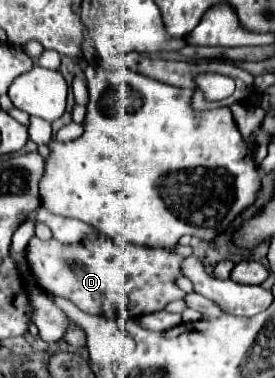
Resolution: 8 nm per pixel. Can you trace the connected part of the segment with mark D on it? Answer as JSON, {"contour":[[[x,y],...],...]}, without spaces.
{"contour":[[[38,237],[28,243],[28,263],[42,289],[70,299],[76,307],[90,315],[112,317],[114,311],[116,319],[162,311],[168,303],[184,299],[186,293],[174,283],[182,275],[182,259],[184,257],[166,249],[148,249],[130,243],[116,245],[108,237],[94,241],[86,239],[78,245],[62,245],[54,239],[40,241]]]}

